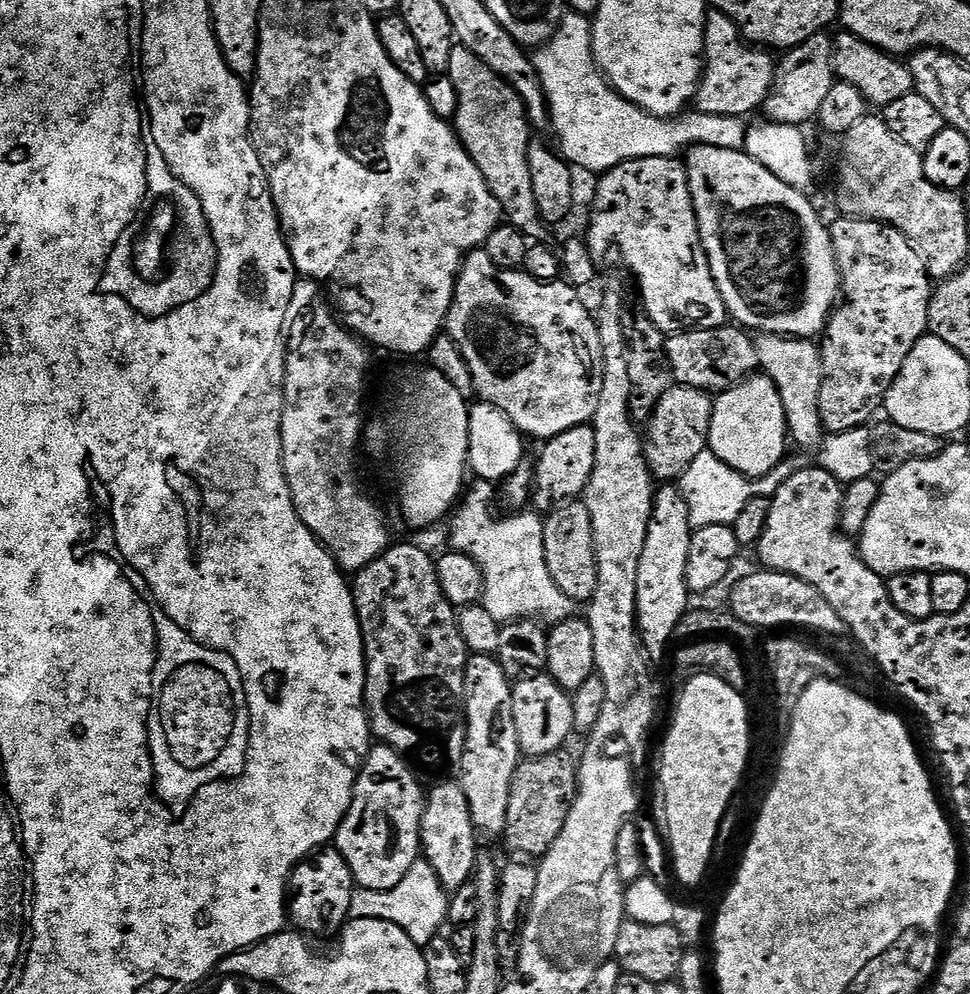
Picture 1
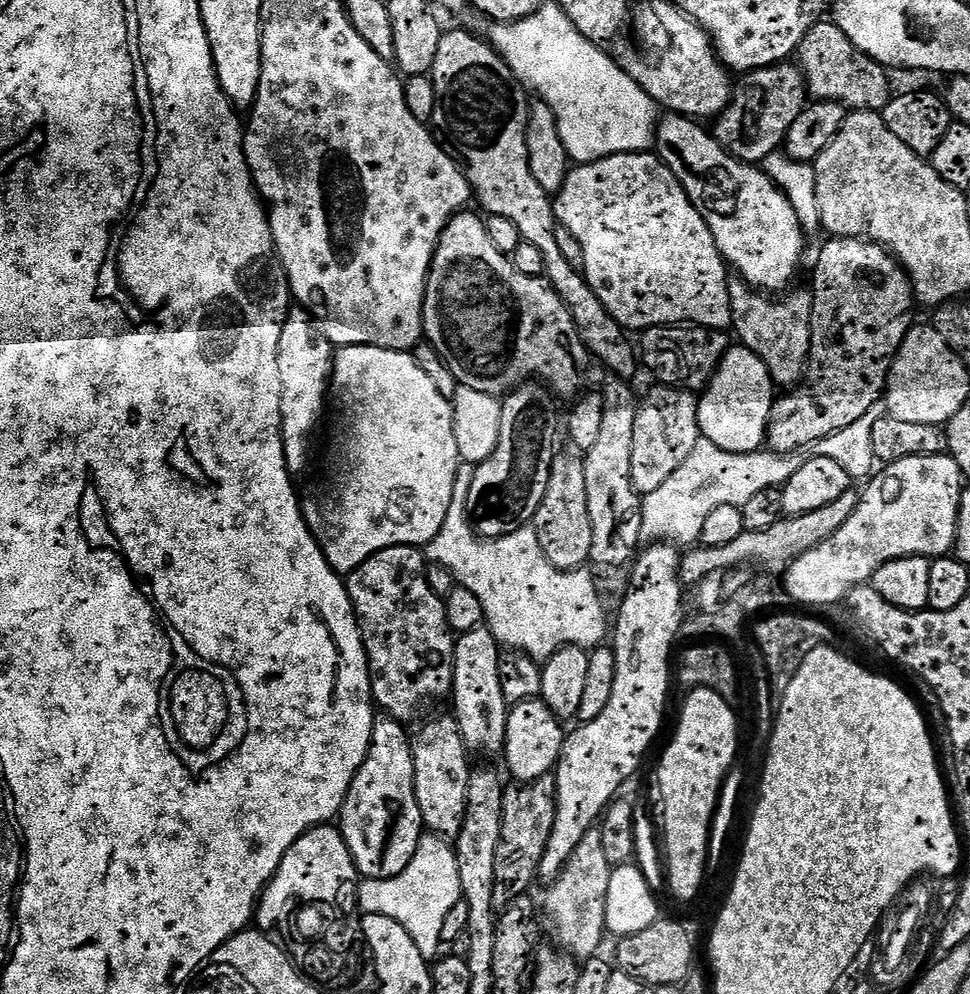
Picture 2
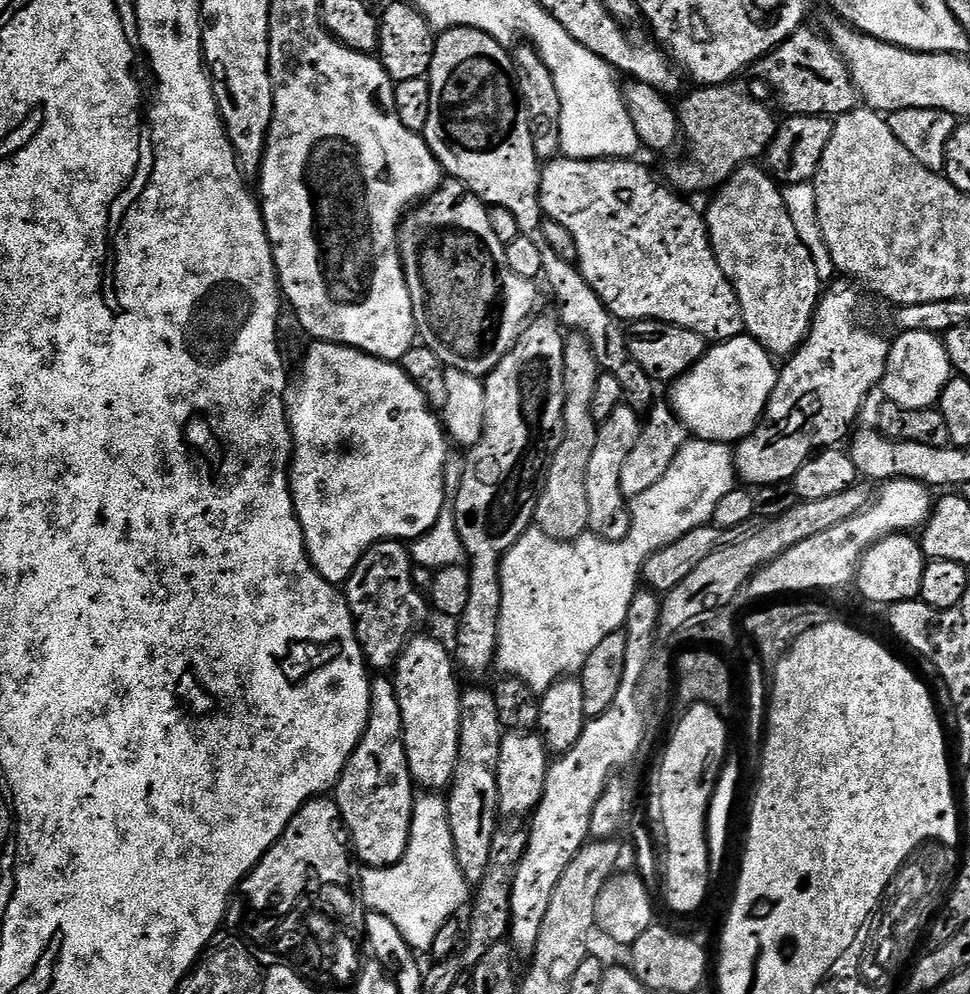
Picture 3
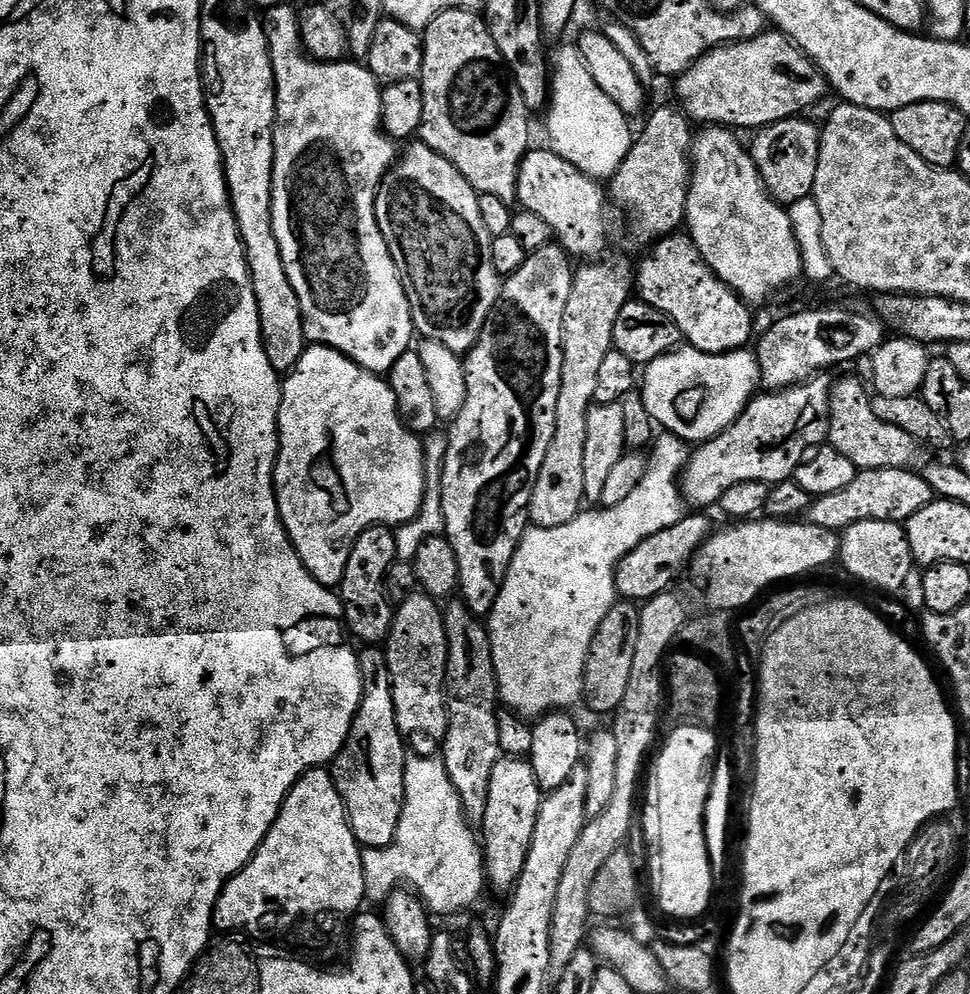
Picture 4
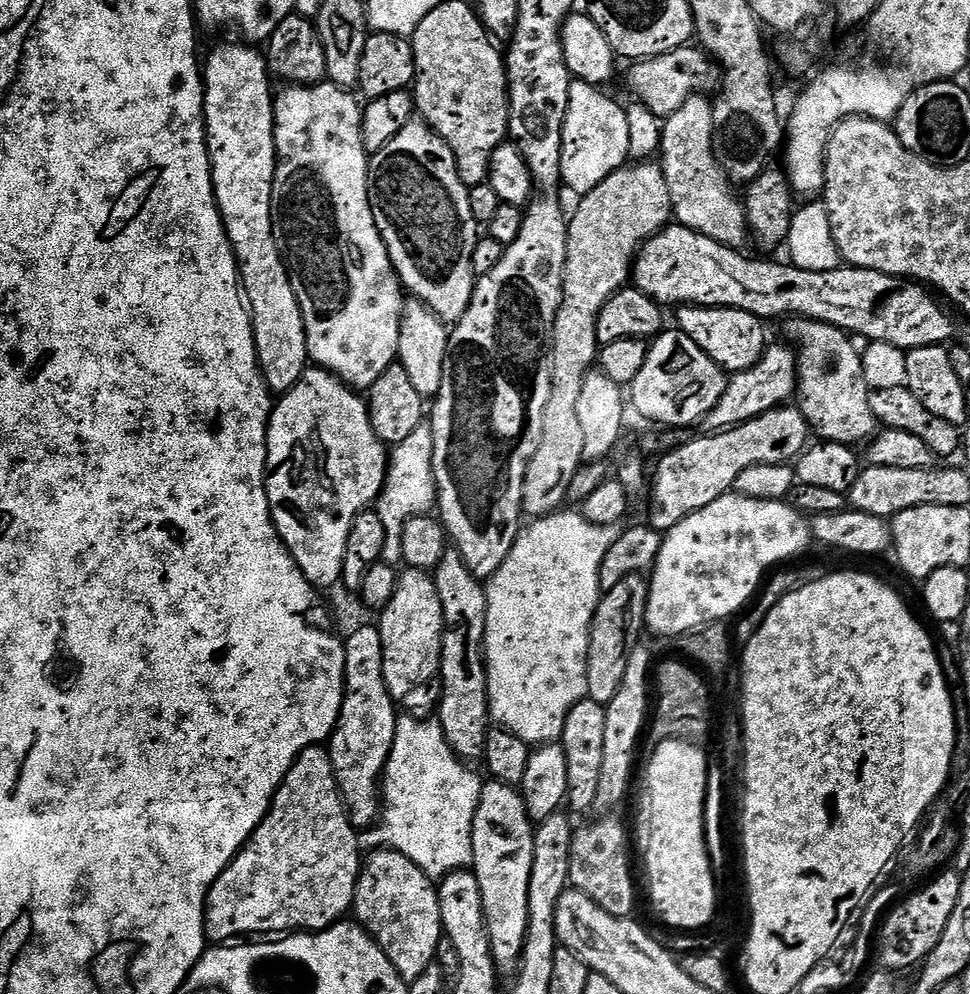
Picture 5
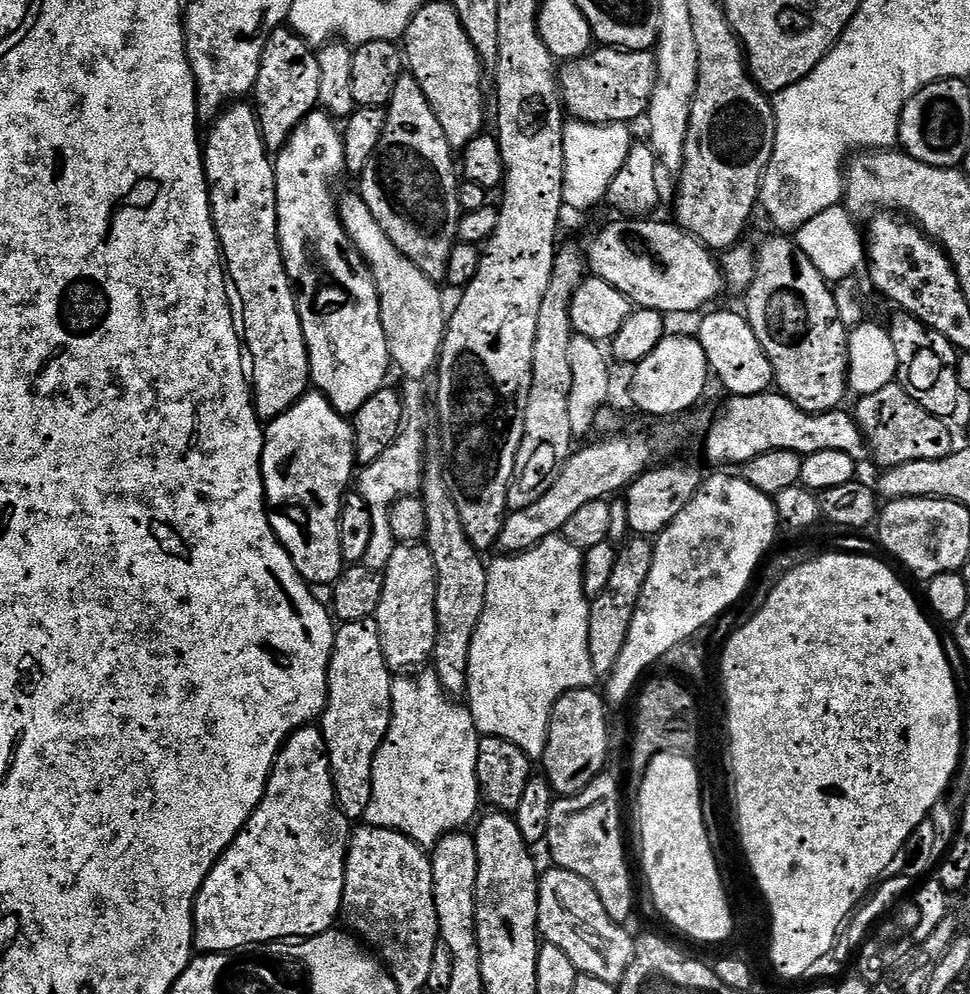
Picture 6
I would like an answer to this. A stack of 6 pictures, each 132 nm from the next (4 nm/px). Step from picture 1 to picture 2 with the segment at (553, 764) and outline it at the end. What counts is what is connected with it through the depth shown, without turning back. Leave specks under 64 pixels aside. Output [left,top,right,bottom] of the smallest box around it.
[494,774,556,914]

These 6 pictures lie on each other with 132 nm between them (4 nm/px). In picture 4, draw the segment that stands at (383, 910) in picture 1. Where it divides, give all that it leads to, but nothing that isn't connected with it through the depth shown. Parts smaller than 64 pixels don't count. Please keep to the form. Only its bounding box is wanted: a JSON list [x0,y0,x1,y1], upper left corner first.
[364,755,486,916]

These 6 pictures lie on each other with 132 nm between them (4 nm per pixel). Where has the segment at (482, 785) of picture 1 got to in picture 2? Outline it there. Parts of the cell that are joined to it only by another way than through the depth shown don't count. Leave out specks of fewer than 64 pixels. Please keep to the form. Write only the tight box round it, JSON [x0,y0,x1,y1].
[452,626,510,753]

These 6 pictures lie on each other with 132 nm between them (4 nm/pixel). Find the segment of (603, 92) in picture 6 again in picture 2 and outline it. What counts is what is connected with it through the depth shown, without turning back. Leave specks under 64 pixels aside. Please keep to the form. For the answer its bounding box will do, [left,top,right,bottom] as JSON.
[798,22,894,113]

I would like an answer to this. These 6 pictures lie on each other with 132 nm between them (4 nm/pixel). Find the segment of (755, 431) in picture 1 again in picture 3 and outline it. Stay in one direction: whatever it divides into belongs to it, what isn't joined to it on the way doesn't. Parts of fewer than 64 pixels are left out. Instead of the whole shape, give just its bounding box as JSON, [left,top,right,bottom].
[671,334,778,445]

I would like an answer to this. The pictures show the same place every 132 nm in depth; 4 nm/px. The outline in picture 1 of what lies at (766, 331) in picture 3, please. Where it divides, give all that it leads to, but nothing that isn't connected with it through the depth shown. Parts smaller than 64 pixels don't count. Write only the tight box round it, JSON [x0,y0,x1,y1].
[755,334,826,449]

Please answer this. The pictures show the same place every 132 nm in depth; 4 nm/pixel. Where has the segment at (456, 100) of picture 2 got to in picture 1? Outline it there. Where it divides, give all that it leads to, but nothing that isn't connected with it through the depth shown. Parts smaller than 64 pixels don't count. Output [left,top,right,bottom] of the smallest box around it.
[447,46,549,242]

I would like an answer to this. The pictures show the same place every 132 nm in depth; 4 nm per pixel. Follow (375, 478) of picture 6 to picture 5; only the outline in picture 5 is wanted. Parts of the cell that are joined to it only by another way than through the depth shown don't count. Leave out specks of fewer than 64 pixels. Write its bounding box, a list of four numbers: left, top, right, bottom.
[375,422,437,566]

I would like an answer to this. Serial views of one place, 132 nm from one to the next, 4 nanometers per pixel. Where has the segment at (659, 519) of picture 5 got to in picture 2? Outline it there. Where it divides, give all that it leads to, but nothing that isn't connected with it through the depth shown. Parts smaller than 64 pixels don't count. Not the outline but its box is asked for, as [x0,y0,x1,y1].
[766,236,914,454]

